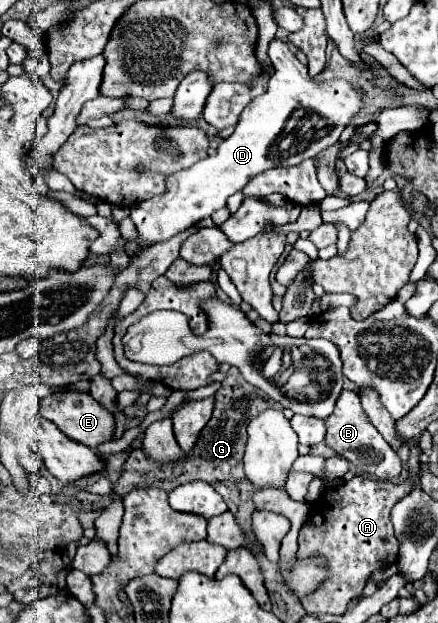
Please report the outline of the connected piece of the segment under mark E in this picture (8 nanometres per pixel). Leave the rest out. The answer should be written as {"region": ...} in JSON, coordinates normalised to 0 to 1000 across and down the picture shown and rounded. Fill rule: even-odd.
{"region":[[[135,628],[112,637],[94,640],[94,666],[112,676],[121,676],[139,695],[148,695],[158,705],[199,714],[217,721],[235,708],[258,708],[258,692],[263,692],[263,673],[258,666],[226,647],[212,644],[208,631],[189,628]]]}

